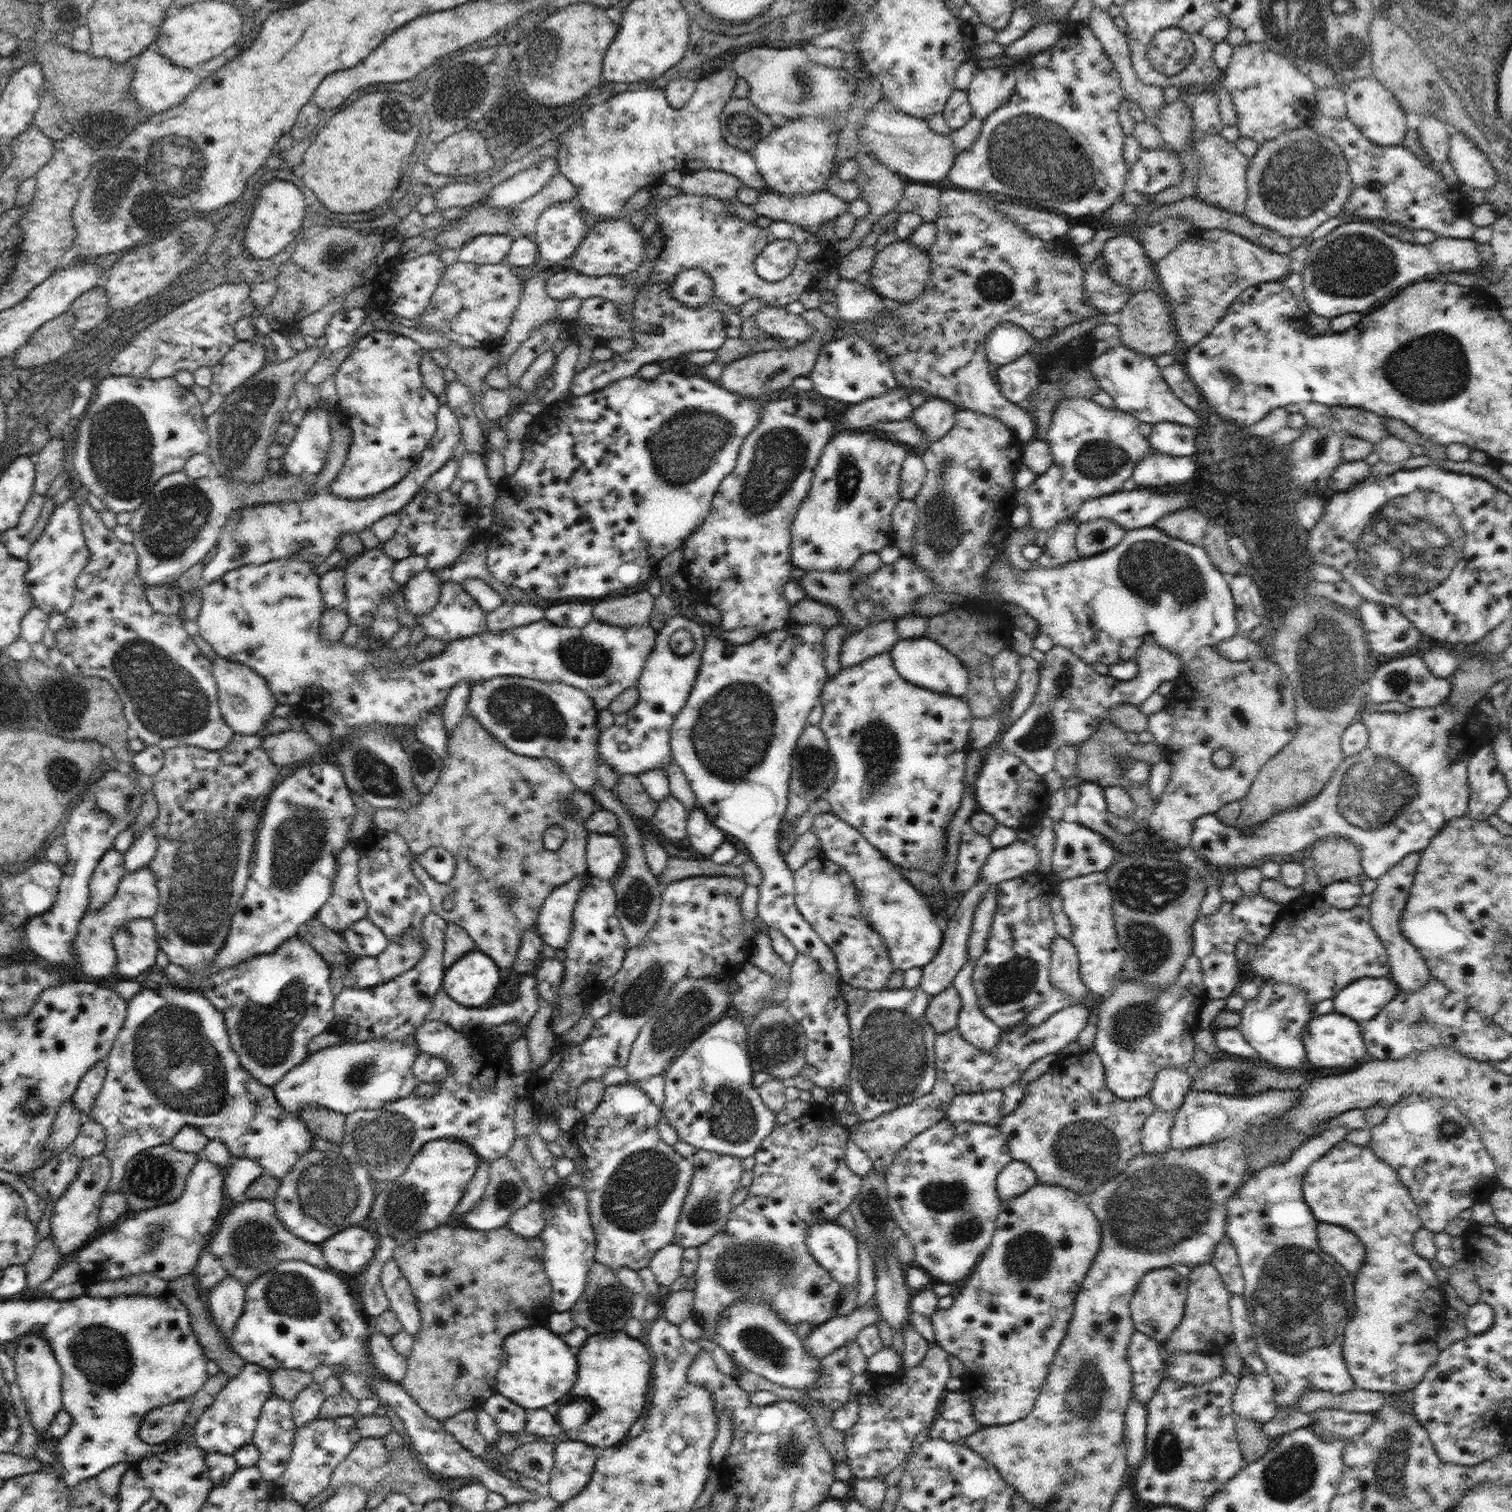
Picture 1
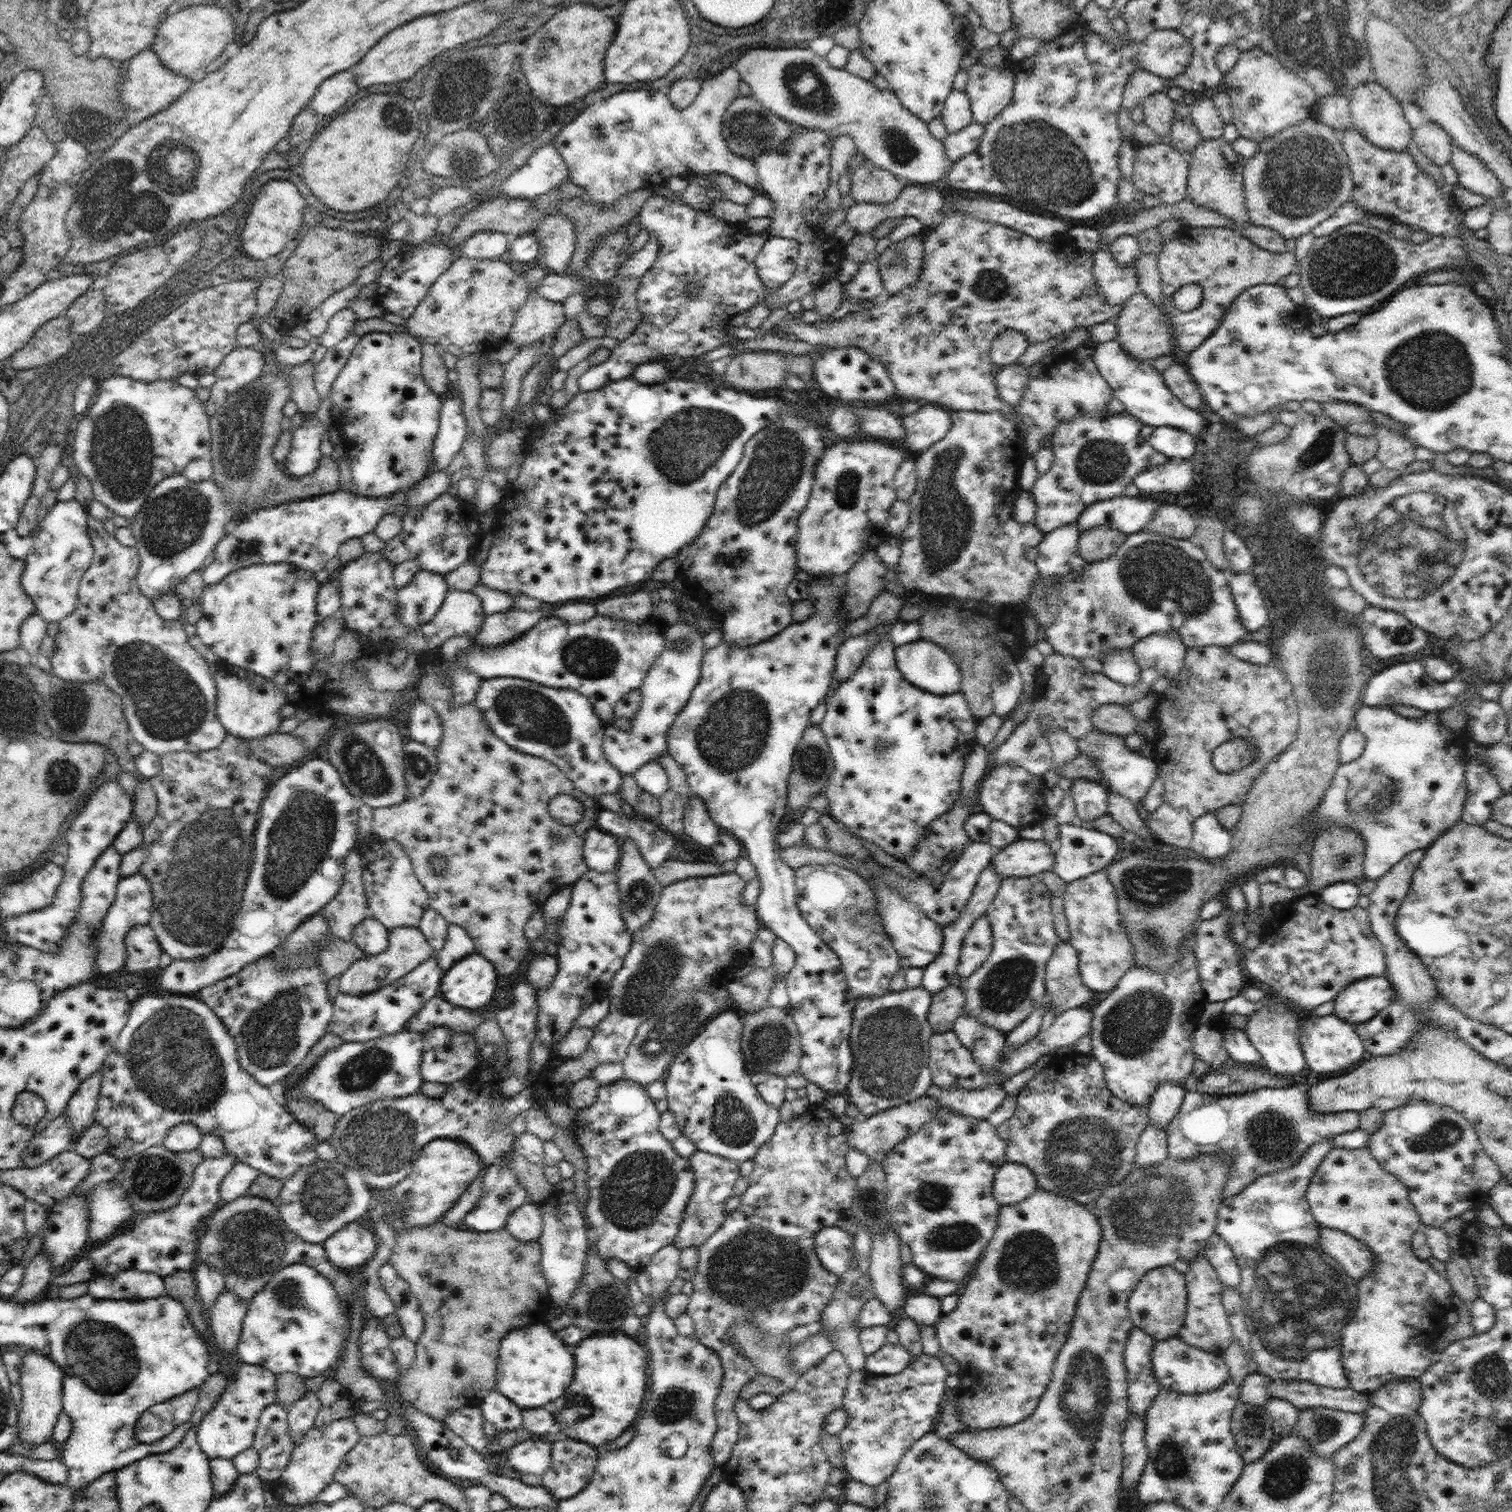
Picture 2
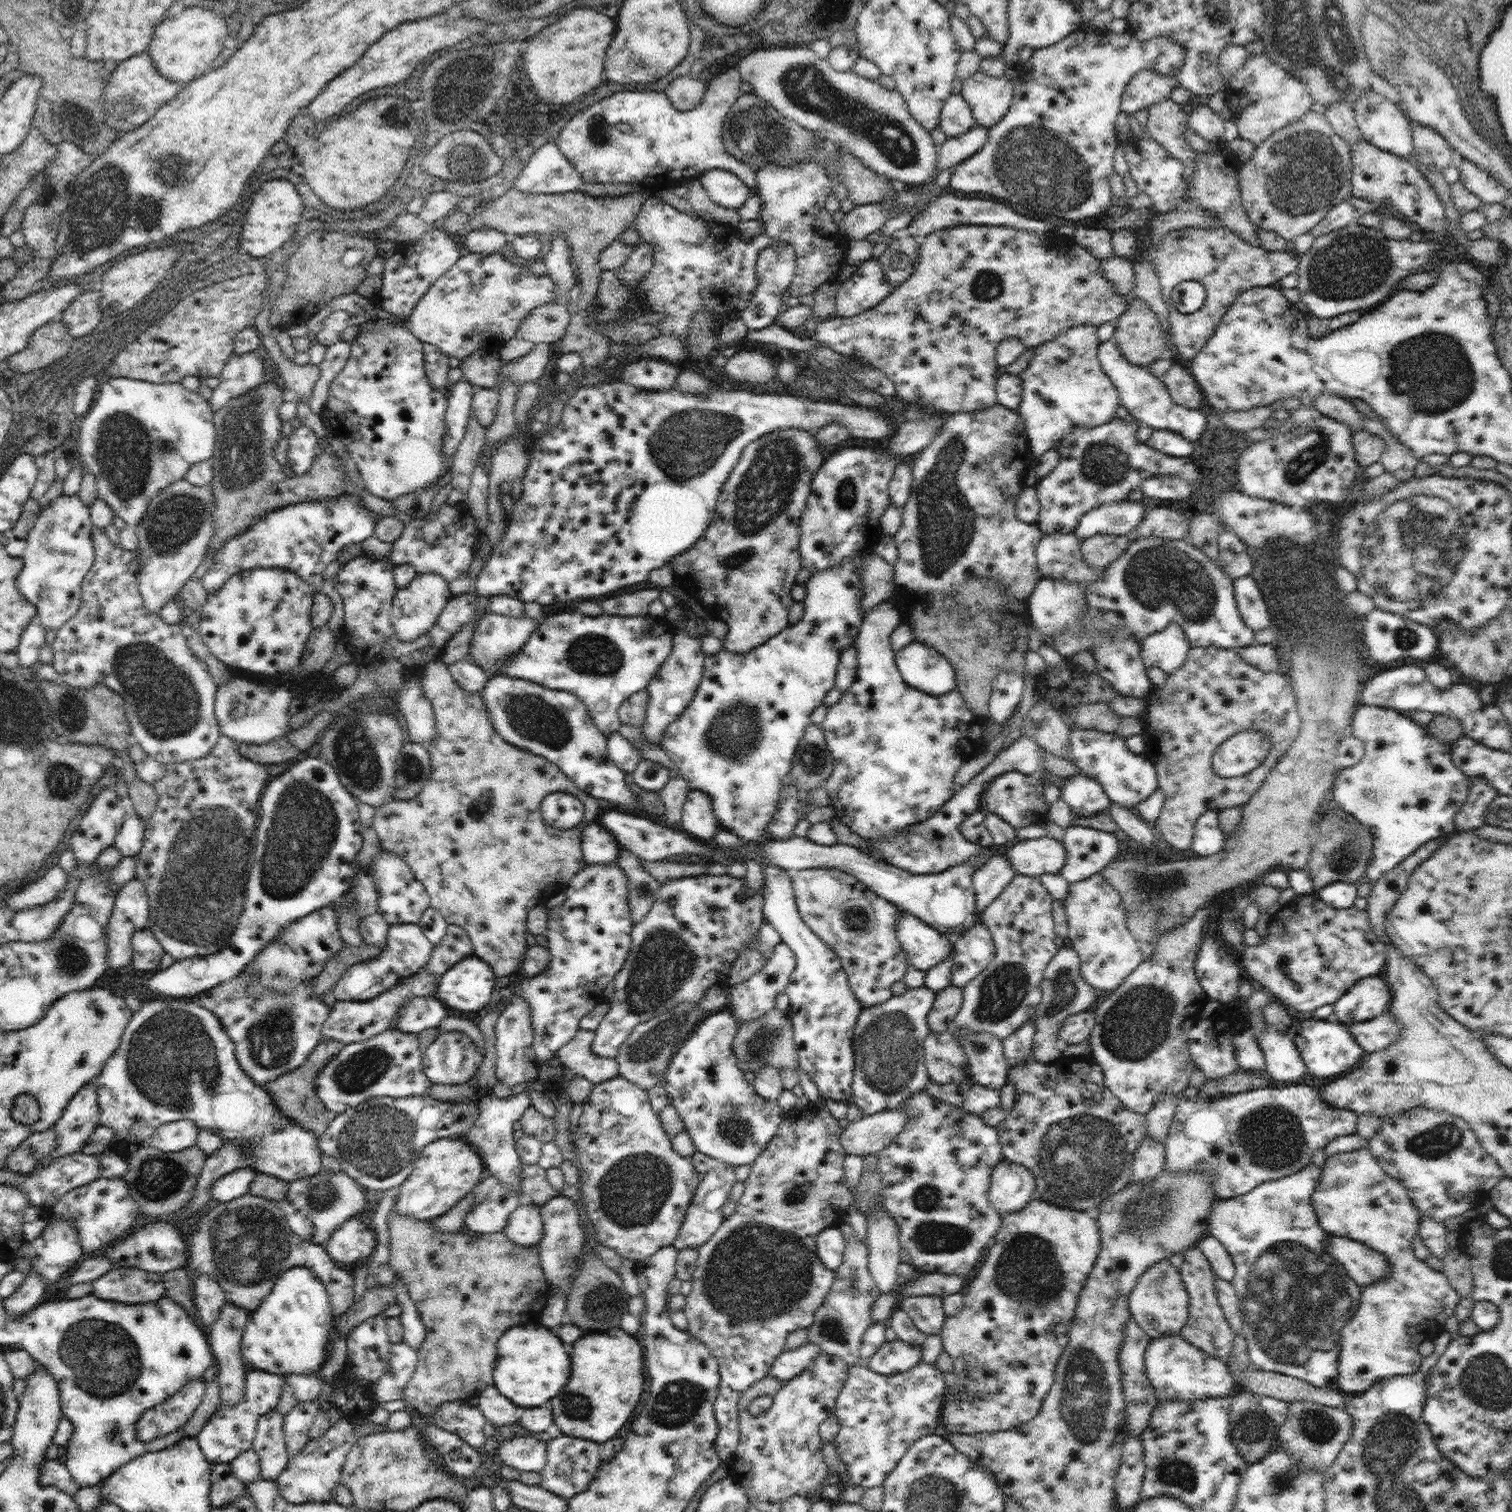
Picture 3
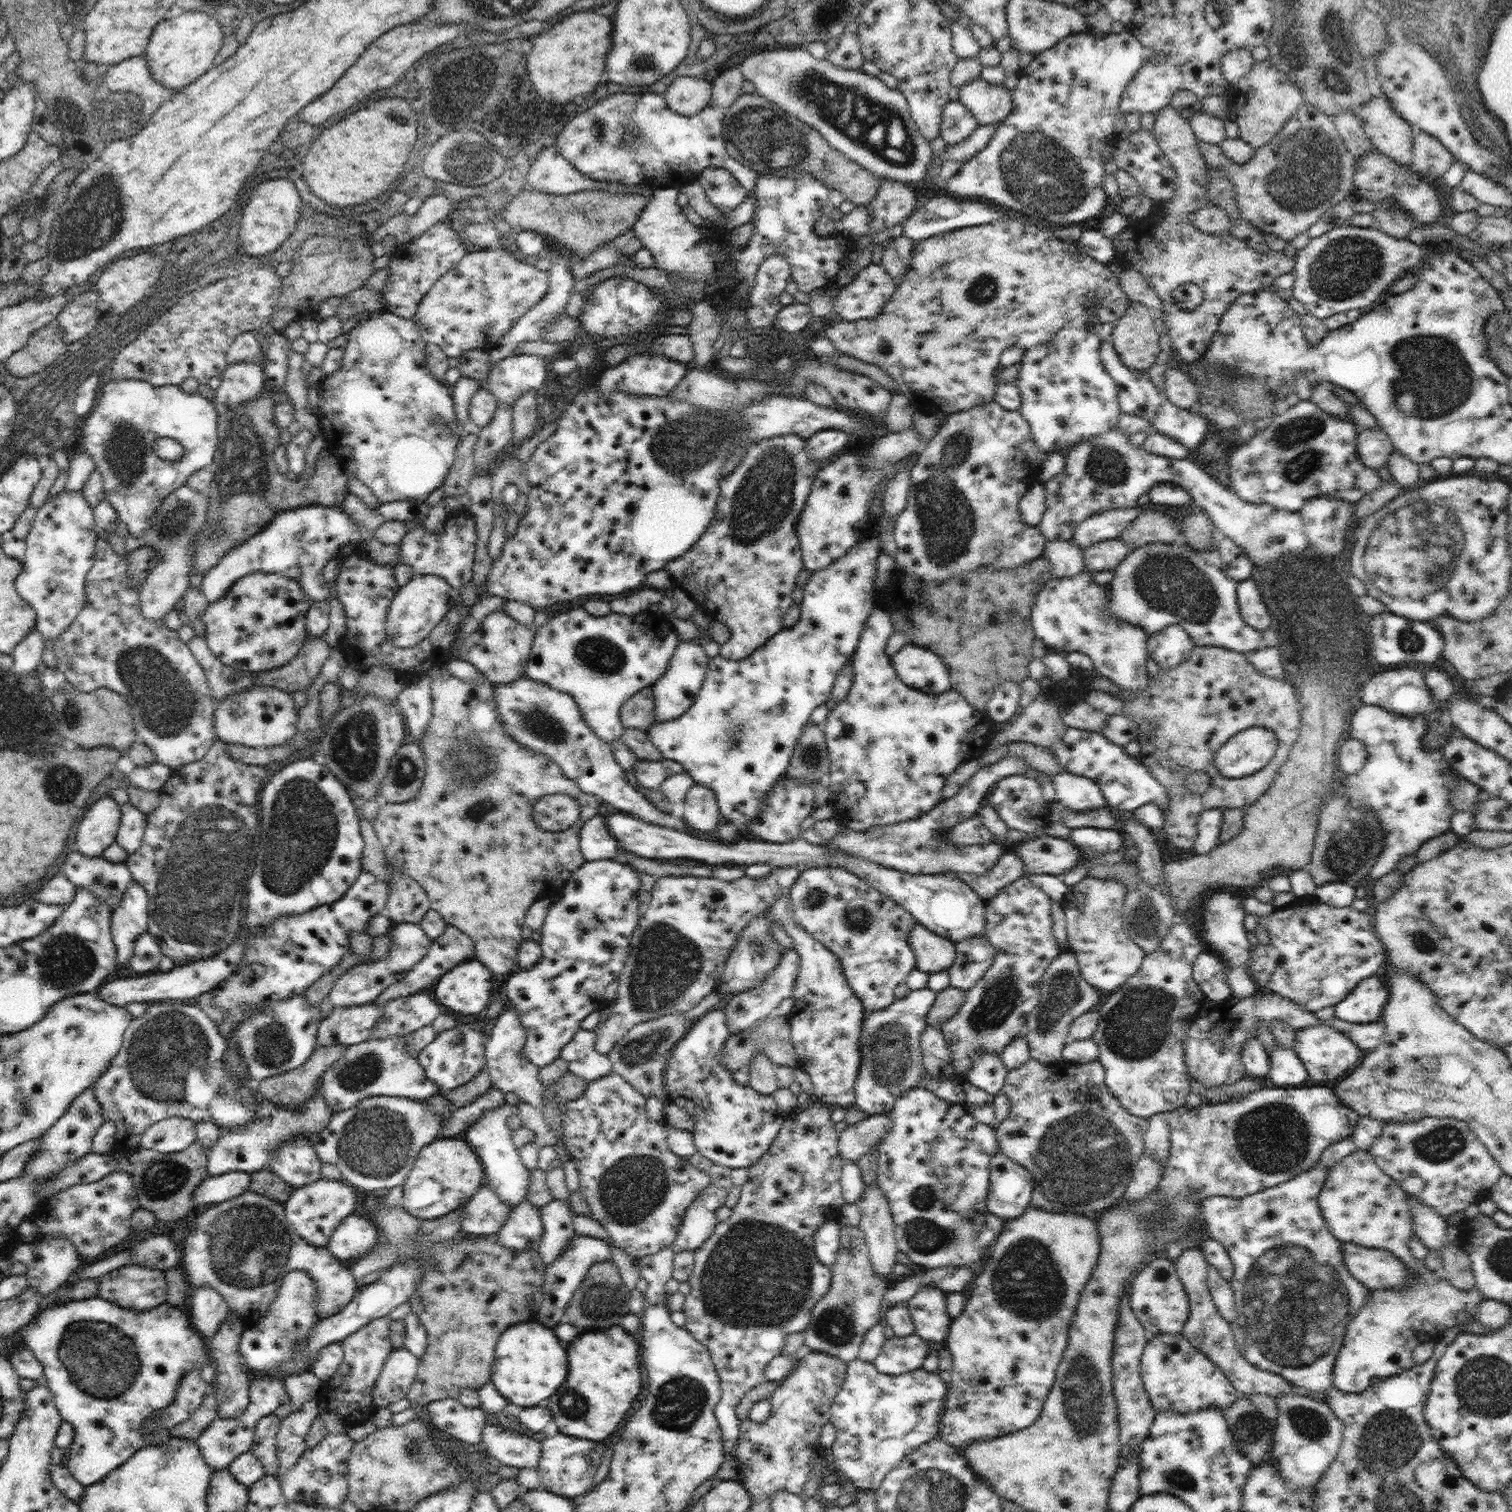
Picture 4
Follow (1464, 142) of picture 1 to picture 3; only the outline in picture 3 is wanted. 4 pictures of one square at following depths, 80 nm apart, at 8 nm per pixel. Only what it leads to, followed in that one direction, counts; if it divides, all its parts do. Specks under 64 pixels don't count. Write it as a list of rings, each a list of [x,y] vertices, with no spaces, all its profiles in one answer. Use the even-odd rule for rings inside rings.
[[[1462,158],[1462,164],[1458,170],[1460,170],[1459,180],[1464,186],[1484,203],[1502,204],[1509,196],[1509,190],[1484,169],[1480,169],[1476,163]]]

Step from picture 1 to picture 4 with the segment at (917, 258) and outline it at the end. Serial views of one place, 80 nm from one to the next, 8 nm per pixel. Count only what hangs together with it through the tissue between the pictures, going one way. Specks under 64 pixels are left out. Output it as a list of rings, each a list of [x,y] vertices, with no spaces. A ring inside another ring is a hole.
[[[898,236],[887,243],[880,265],[895,280],[900,280],[910,266],[913,241],[906,236]]]

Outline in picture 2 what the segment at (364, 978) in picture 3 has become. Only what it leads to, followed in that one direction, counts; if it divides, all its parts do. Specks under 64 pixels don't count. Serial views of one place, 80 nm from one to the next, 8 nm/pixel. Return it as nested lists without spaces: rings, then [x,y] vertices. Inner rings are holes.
[[[398,927],[389,931],[389,943],[384,952],[375,955],[363,955],[353,962],[339,977],[339,992],[356,996],[374,992],[402,978],[416,966],[420,966],[433,955],[432,947],[418,927]]]

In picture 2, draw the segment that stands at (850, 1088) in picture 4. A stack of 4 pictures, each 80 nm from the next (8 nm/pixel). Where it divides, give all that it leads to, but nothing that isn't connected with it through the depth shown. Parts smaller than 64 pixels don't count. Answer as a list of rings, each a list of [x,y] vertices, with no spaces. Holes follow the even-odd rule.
[[[837,576],[821,578],[820,582],[810,587],[814,614],[804,622],[792,622],[778,636],[756,645],[729,646],[722,641],[716,648],[704,651],[700,680],[692,691],[688,705],[668,731],[667,752],[684,770],[689,794],[702,798],[712,820],[739,840],[743,855],[754,865],[761,882],[755,907],[762,926],[772,930],[795,952],[795,965],[785,980],[789,994],[787,1010],[797,1024],[802,1044],[799,1072],[806,1081],[818,1085],[826,1093],[844,1096],[854,1065],[849,1038],[857,998],[848,988],[839,956],[802,918],[797,905],[795,869],[781,859],[778,842],[782,820],[787,814],[787,784],[794,765],[793,756],[803,732],[811,724],[811,712],[825,700],[828,687],[832,685],[837,650],[846,639],[844,629],[851,621],[843,619],[838,612],[847,590],[844,583]]]

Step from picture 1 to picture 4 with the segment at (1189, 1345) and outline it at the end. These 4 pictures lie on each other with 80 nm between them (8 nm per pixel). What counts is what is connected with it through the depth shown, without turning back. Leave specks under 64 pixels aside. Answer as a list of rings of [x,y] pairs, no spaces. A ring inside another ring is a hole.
[[[1198,1246],[1183,1250],[1175,1262],[1175,1269],[1189,1298],[1189,1317],[1181,1333],[1192,1343],[1192,1346],[1195,1346],[1202,1354],[1207,1355],[1208,1358],[1212,1359],[1212,1362],[1220,1366],[1228,1380],[1243,1395],[1250,1393],[1267,1394],[1276,1398],[1282,1393],[1298,1393],[1326,1402],[1326,1391],[1307,1392],[1307,1390],[1297,1388],[1297,1386],[1292,1386],[1291,1382],[1288,1382],[1284,1376],[1256,1368],[1248,1362],[1244,1353],[1238,1350],[1238,1339],[1236,1339],[1230,1324],[1222,1318],[1210,1294],[1207,1283],[1208,1267],[1210,1267],[1209,1262]]]

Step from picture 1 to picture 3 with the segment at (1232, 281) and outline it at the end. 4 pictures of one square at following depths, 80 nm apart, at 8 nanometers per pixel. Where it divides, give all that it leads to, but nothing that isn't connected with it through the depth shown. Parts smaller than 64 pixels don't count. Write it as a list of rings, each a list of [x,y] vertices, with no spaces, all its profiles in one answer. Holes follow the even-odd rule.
[[[1188,227],[1168,232],[1149,256],[1169,308],[1169,339],[1176,346],[1176,352],[1190,361],[1206,346],[1237,296],[1250,288],[1277,285],[1281,278],[1296,272],[1300,257],[1290,250],[1278,252],[1257,248],[1224,230]],[[1185,280],[1197,280],[1206,291],[1204,304],[1192,314],[1182,314],[1171,301],[1172,289]]]

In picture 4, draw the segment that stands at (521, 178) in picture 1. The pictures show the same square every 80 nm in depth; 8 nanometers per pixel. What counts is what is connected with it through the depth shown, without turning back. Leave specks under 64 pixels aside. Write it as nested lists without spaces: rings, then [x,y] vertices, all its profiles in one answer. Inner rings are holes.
[[[555,145],[544,148],[538,154],[527,176],[528,189],[560,195],[578,191],[608,191],[609,186],[619,184],[582,175],[560,155]]]

